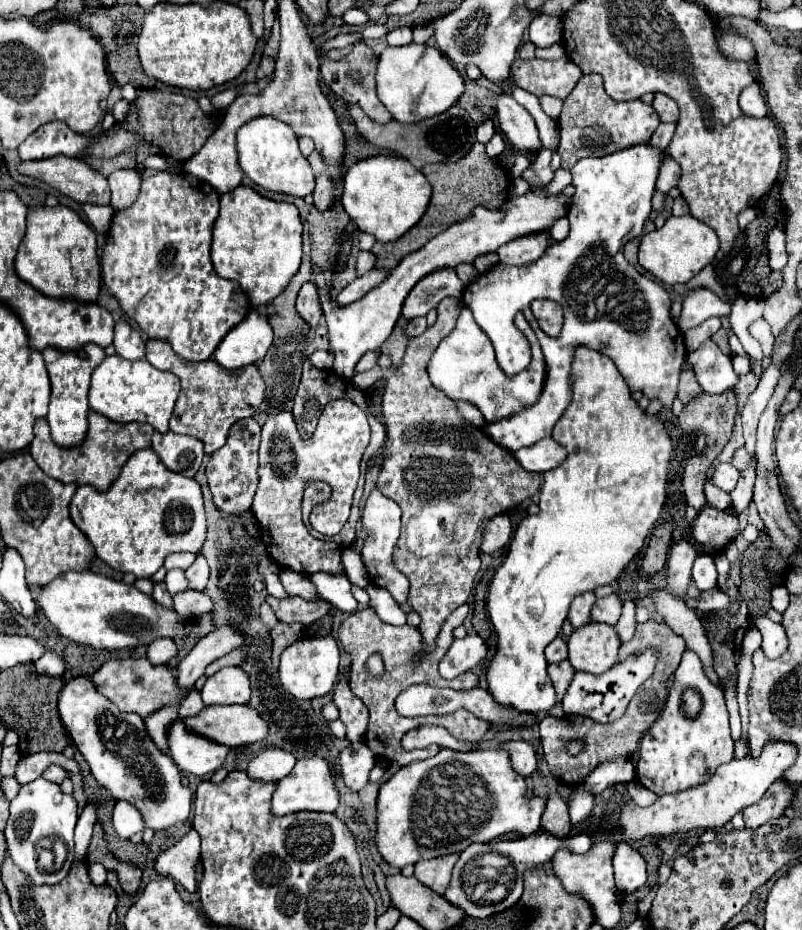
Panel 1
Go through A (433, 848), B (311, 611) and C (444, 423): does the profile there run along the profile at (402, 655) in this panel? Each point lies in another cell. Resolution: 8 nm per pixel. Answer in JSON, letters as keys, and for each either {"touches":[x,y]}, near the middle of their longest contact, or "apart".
{"A":{"touches":[422,759]},"B":"apart","C":{"touches":[439,632]}}

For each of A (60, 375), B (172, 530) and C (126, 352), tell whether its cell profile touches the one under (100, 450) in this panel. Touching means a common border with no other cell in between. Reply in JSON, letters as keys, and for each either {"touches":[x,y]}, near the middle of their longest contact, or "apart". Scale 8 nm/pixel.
{"A":{"touches":[65,446]},"B":{"touches":[116,477]},"C":"apart"}

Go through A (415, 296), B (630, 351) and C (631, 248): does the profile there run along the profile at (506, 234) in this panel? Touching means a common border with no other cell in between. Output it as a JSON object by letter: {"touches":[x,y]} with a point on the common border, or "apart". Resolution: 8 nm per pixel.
{"A":{"touches":[418,281]},"B":{"touches":[571,205]},"C":"apart"}

